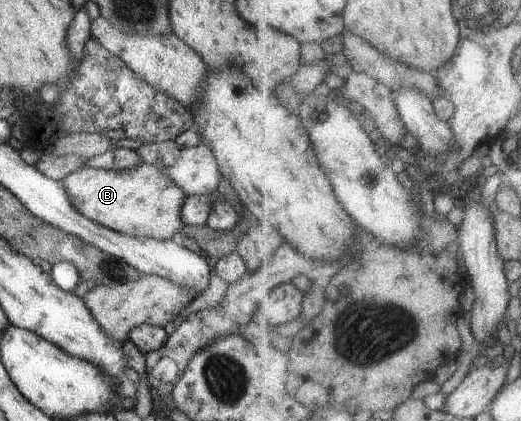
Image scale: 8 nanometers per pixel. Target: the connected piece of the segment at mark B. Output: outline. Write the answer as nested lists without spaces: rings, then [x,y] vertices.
[[[143,162],[137,168],[124,171],[108,171],[85,165],[79,170],[65,175],[65,178],[59,182],[65,187],[69,202],[77,209],[77,212],[98,225],[128,237],[171,239],[173,234],[180,232],[185,226],[181,220],[182,202],[187,198],[185,192],[173,184],[173,181],[163,175],[161,171]]]

